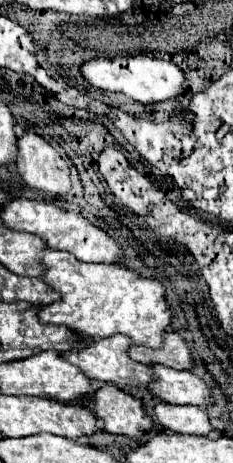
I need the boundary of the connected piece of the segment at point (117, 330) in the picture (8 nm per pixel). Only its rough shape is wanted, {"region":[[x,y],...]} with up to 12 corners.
{"region":[[48,250],[42,322],[162,348],[166,288]]}

